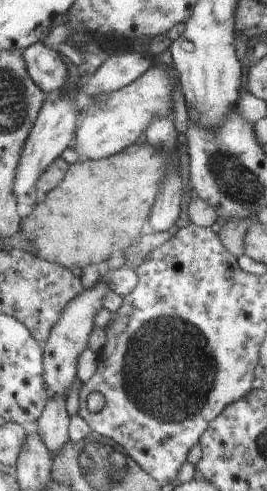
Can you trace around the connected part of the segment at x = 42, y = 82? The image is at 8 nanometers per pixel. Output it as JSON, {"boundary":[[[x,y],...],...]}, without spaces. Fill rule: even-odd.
{"boundary":[[[41,42],[24,50],[24,55],[28,60],[29,73],[43,91],[48,95],[53,95],[57,89],[63,91],[69,73],[66,59],[60,52]]]}

